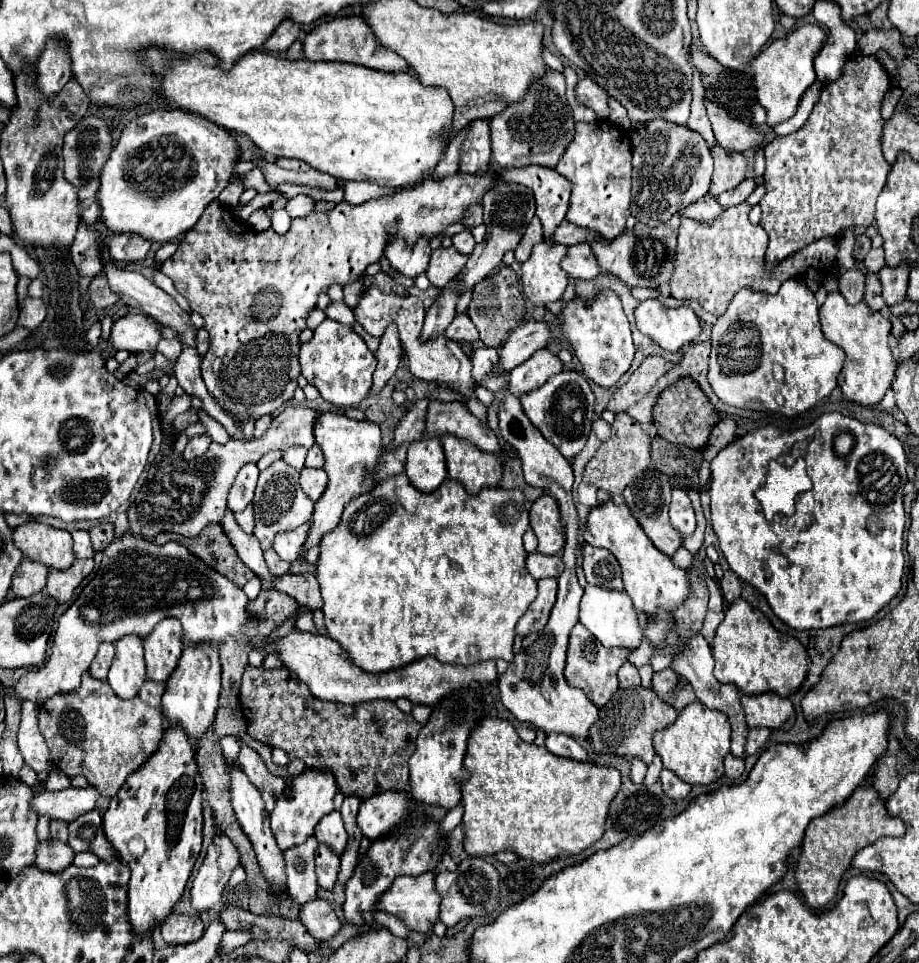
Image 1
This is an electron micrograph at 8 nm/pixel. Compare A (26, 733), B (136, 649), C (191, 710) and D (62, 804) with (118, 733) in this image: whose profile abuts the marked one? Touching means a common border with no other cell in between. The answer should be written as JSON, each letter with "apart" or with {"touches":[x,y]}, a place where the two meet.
{"A":{"touches":[44,738]},"B":{"touches":[116,694]},"C":{"touches":[162,715]},"D":{"touches":[96,787]}}

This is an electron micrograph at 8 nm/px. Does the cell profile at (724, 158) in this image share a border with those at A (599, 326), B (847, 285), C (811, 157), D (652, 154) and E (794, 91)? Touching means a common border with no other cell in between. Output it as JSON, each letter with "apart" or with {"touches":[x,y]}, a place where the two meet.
{"A":"apart","B":"apart","C":"apart","D":{"touches":[713,169]},"E":"apart"}

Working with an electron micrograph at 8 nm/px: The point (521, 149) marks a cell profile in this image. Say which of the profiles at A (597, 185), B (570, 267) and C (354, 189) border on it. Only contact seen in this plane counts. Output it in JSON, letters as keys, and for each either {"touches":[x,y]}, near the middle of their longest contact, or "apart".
{"A":{"touches":[568,145]},"B":"apart","C":"apart"}

